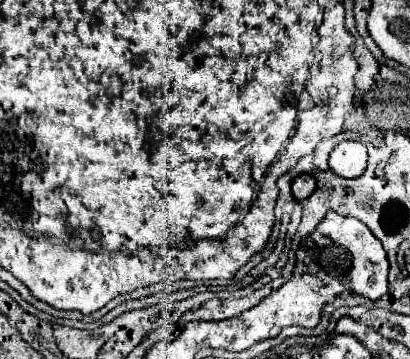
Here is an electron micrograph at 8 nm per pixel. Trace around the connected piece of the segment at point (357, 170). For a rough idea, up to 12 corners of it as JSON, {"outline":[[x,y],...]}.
{"outline":[[342,141],[330,153],[330,169],[346,179],[366,169],[366,145]]}

